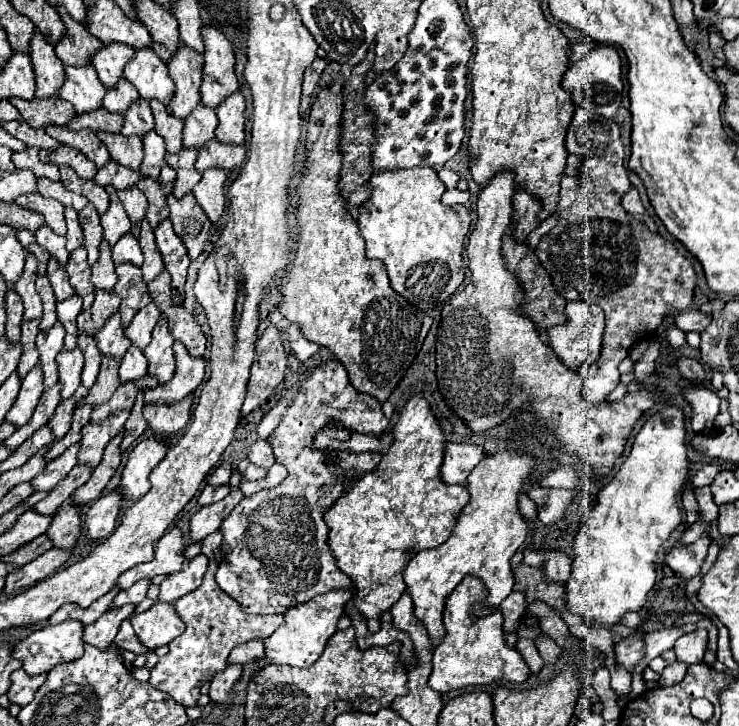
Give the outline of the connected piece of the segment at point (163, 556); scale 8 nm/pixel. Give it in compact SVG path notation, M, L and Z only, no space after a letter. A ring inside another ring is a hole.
M172 527L158 541L154 559L150 563L134 565L126 573L122 573L122 577L118 579L118 587L120 589L128 589L130 585L134 585L140 579L146 579L146 577L152 579L156 575L176 573L176 571L182 569L184 563L186 563L186 557L184 557L184 535L182 535L180 527Z

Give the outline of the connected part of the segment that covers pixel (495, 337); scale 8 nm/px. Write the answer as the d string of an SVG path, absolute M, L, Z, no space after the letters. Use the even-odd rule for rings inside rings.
M504 171L496 173L494 179L486 183L486 187L480 189L478 203L476 203L476 225L470 235L468 243L468 259L470 259L470 271L472 271L472 283L468 283L462 293L452 295L452 299L442 309L442 319L438 325L438 337L436 337L436 377L440 391L446 399L446 403L452 407L452 411L462 417L472 429L482 431L490 429L498 423L502 423L510 413L518 409L526 409L540 417L546 427L554 429L558 439L566 445L570 453L578 453L580 463L586 465L588 475L608 475L616 459L622 455L624 443L632 433L632 427L636 419L652 407L656 399L662 399L660 393L654 391L632 391L626 393L622 401L614 403L586 403L586 399L580 393L582 377L578 371L568 369L552 351L550 345L542 341L540 331L536 329L532 317L526 313L520 313L524 307L524 289L508 269L506 261L502 257L502 235L506 227L512 221L512 195L514 189L514 173Z

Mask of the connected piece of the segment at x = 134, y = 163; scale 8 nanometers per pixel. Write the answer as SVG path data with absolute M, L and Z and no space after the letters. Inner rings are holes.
M98 133L100 141L108 147L110 157L128 169L138 171L142 163L142 139L138 137L124 137L124 135L114 135L114 133Z

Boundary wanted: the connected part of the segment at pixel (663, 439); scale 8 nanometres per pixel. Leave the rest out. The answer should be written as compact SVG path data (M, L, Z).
M666 405L662 411L658 411L658 413L654 413L652 417L646 419L646 423L642 425L642 429L634 437L634 443L632 443L632 449L630 449L628 457L624 459L624 463L620 465L620 469L616 471L616 475L600 489L595 507L585 514L584 525L580 528L580 533L576 535L576 541L574 541L574 553L576 553L576 557L572 561L572 575L570 575L568 583L566 583L566 607L568 607L570 613L576 613L576 615L582 615L588 621L612 627L614 623L620 623L620 617L626 611L638 611L644 605L646 595L648 595L648 591L652 589L652 585L656 581L656 571L654 571L656 553L666 543L668 535L684 521L684 517L682 517L684 513L680 509L680 495L684 491L684 483L686 483L686 477L688 477L688 449L690 449L690 445L686 441L686 415L684 415L682 407L670 407L670 405Z

